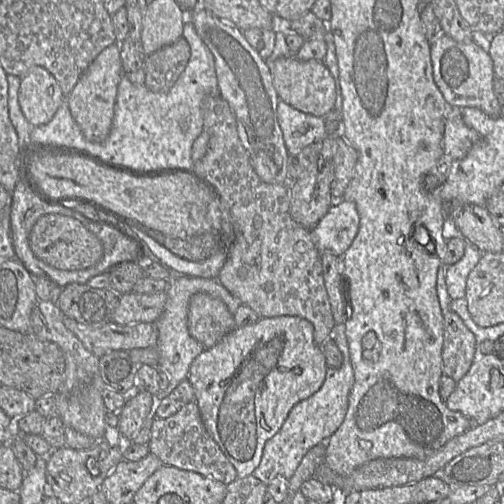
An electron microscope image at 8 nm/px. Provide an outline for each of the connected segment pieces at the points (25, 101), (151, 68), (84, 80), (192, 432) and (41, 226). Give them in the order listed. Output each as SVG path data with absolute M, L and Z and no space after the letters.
M33 66L21 77L18 102L32 126L50 122L64 100L59 83L47 69Z
M183 37L148 55L142 66L144 85L155 93L168 92L184 71L189 58L190 47Z
M115 42L97 55L67 96L70 113L88 141L100 143L108 137L114 118L118 85L123 75L120 45Z
M196 401L183 406L176 414L162 419L154 418L151 427L149 451L164 465L199 473L228 485L235 481L237 471L207 431Z
M46 214L34 224L29 234L30 248L39 260L60 270L75 271L90 268L103 256L100 240L78 220L61 214Z

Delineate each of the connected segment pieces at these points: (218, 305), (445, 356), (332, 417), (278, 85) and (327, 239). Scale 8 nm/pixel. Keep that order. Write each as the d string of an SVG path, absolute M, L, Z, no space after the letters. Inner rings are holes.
M196 293L188 305L188 332L204 349L218 344L235 328L235 318L226 304L207 293Z
M454 311L444 314L444 342L442 348L443 374L454 381L469 371L475 354L475 335Z
M343 323L336 324L332 329L332 337L343 355L342 366L339 369L328 367L325 381L319 391L296 404L281 429L265 443L261 462L252 473L252 476L265 485L277 476L290 479L309 450L321 442L326 442L344 421L355 380L345 331Z
M295 56L268 60L273 84L279 99L293 108L316 117L324 117L334 109L336 83L323 61L300 61Z
M337 199L338 204L331 206L328 213L311 229L313 241L320 254L333 254L343 257L359 231L360 217L354 202Z

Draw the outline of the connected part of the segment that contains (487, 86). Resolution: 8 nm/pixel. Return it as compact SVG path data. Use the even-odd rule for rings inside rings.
M446 34L431 42L433 78L447 104L454 107L475 107L491 118L501 113L501 105L494 92L494 67L488 51L476 41L460 43Z

